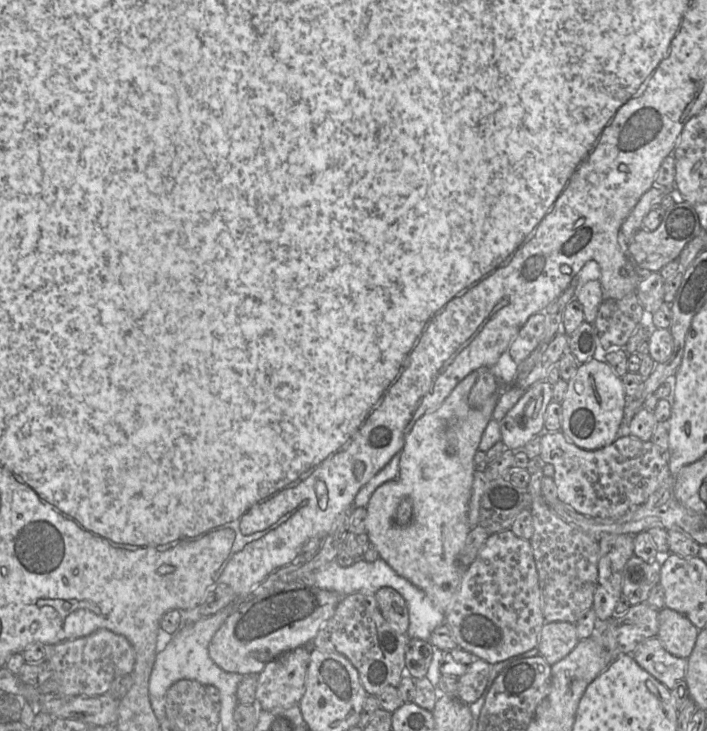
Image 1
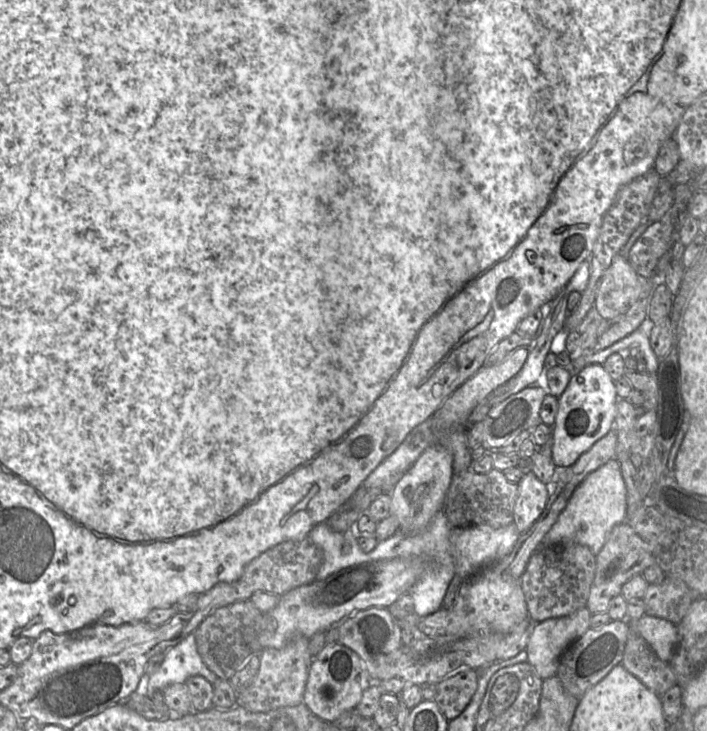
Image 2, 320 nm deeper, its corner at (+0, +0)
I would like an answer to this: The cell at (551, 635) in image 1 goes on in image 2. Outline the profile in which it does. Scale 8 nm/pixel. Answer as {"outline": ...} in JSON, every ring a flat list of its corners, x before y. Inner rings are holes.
{"outline":[[582,607,569,615,535,624,525,651,527,662,542,680,556,675,562,652,590,628,591,615]]}

